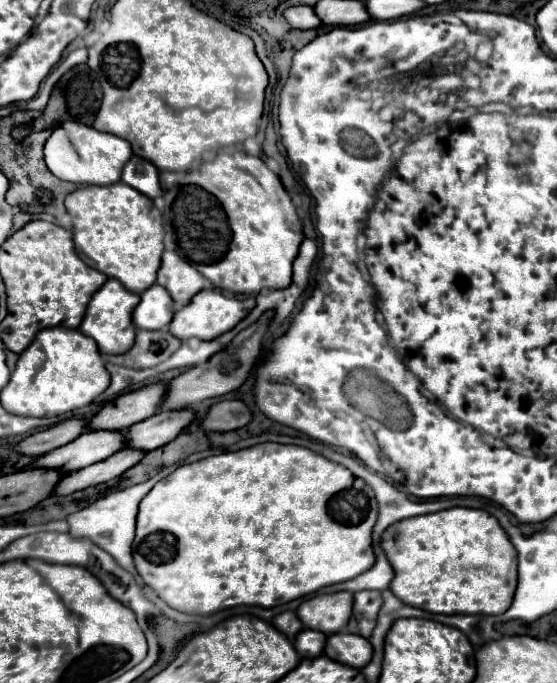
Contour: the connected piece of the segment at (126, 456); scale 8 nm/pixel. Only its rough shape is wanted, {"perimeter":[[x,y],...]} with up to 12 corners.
{"perimeter":[[120,449],[104,461],[66,475],[56,493],[74,491],[122,475],[144,451]]}

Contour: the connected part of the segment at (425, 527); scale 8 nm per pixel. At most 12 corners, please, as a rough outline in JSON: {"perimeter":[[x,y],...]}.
{"perimeter":[[452,507],[384,531],[406,605],[502,615],[518,553],[496,517]]}

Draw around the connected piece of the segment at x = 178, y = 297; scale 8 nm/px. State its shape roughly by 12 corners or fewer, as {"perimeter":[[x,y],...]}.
{"perimeter":[[166,251],[156,283],[178,307],[202,291],[204,277]]}

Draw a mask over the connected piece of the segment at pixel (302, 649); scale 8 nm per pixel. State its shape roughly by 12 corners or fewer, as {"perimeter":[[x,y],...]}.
{"perimeter":[[304,629],[294,645],[302,659],[324,653],[324,633]]}

